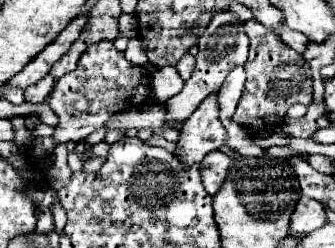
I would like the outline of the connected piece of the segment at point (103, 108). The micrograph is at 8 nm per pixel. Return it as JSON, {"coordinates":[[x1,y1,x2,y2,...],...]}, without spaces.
{"coordinates":[[101,41,91,45,79,59,79,65,73,73,55,81,55,91,51,93,49,107,57,113,59,125,51,137,35,137,29,145,31,153,37,157,53,153,55,145,59,143,79,143,93,131,105,125,105,121,125,111,133,105,139,105,149,99,149,77,139,73,139,67,131,65,123,53,115,49,111,41]]}

